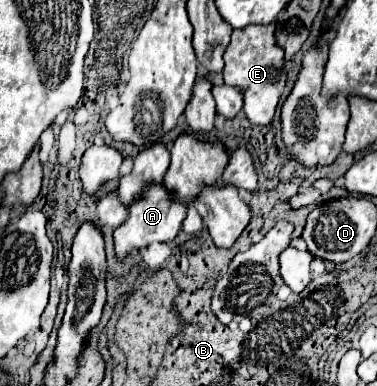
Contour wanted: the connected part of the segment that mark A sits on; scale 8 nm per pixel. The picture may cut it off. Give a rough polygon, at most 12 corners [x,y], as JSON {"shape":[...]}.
{"shape":[[146,184],[114,228],[118,258],[174,240],[188,204]]}

